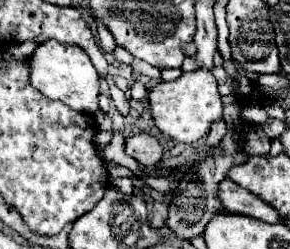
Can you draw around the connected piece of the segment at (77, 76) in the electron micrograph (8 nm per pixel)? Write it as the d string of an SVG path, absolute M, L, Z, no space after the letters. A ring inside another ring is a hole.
M45 40L31 56L31 86L51 100L61 100L69 108L79 112L97 112L99 96L99 74L91 64L89 56L73 44L61 44L57 40Z

